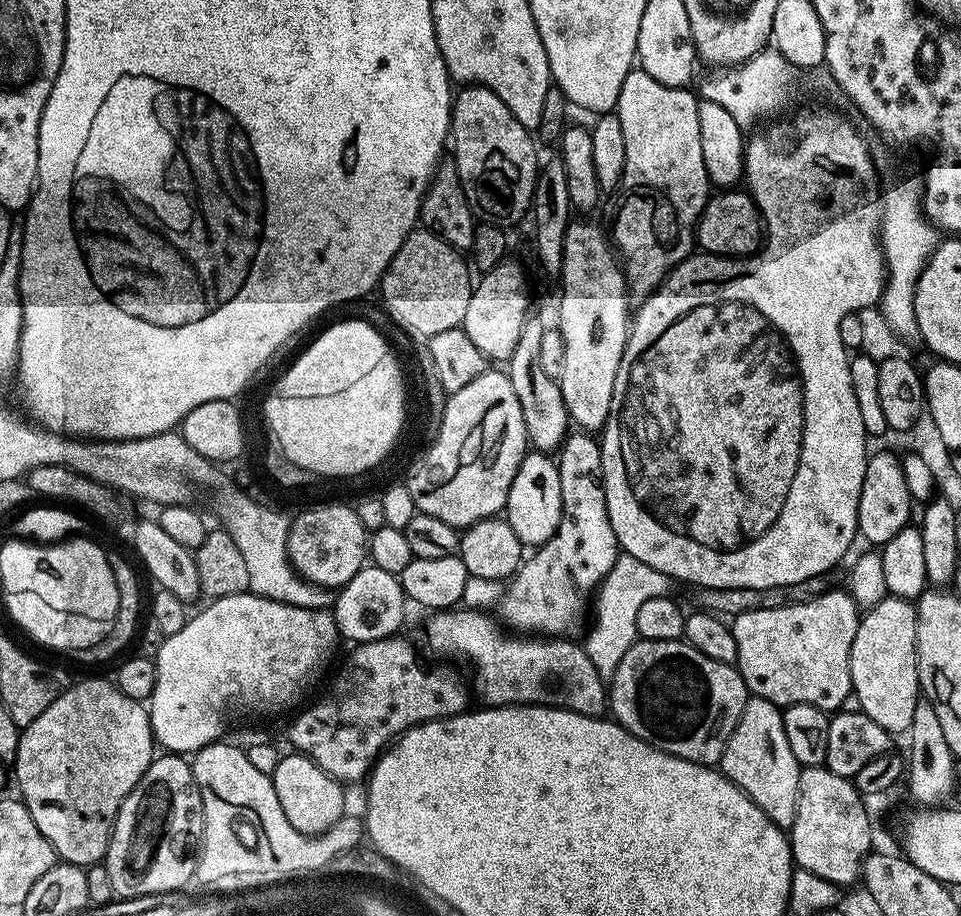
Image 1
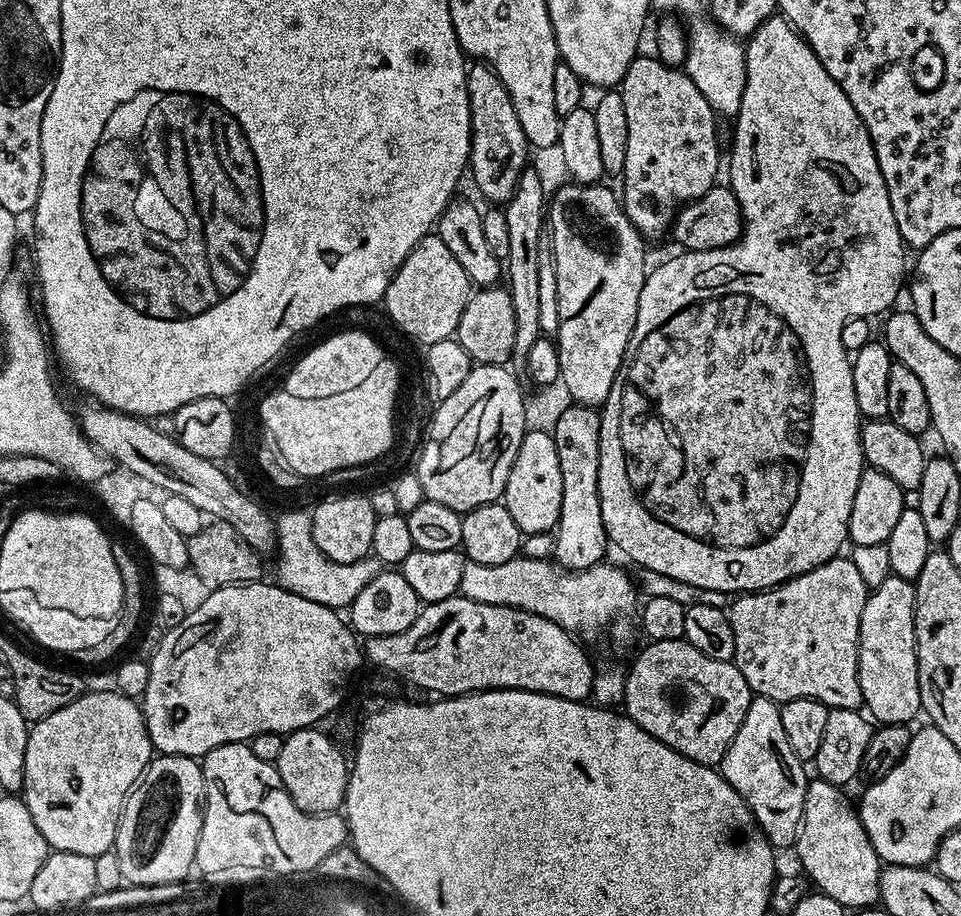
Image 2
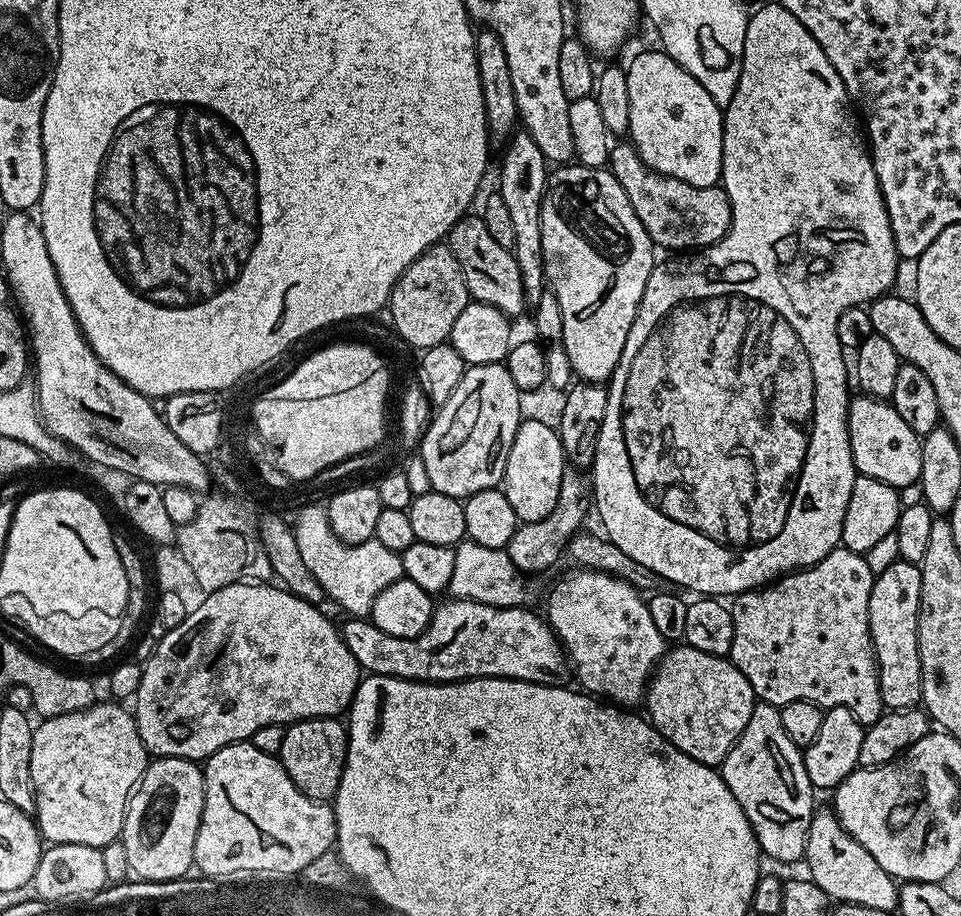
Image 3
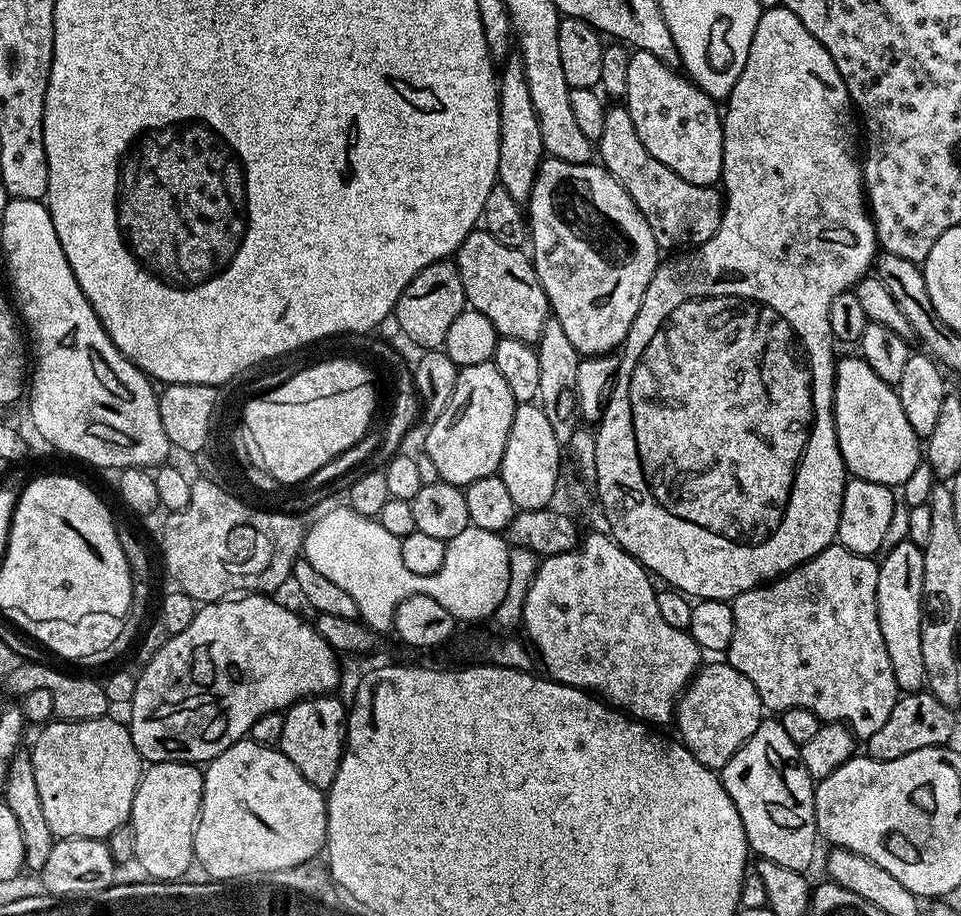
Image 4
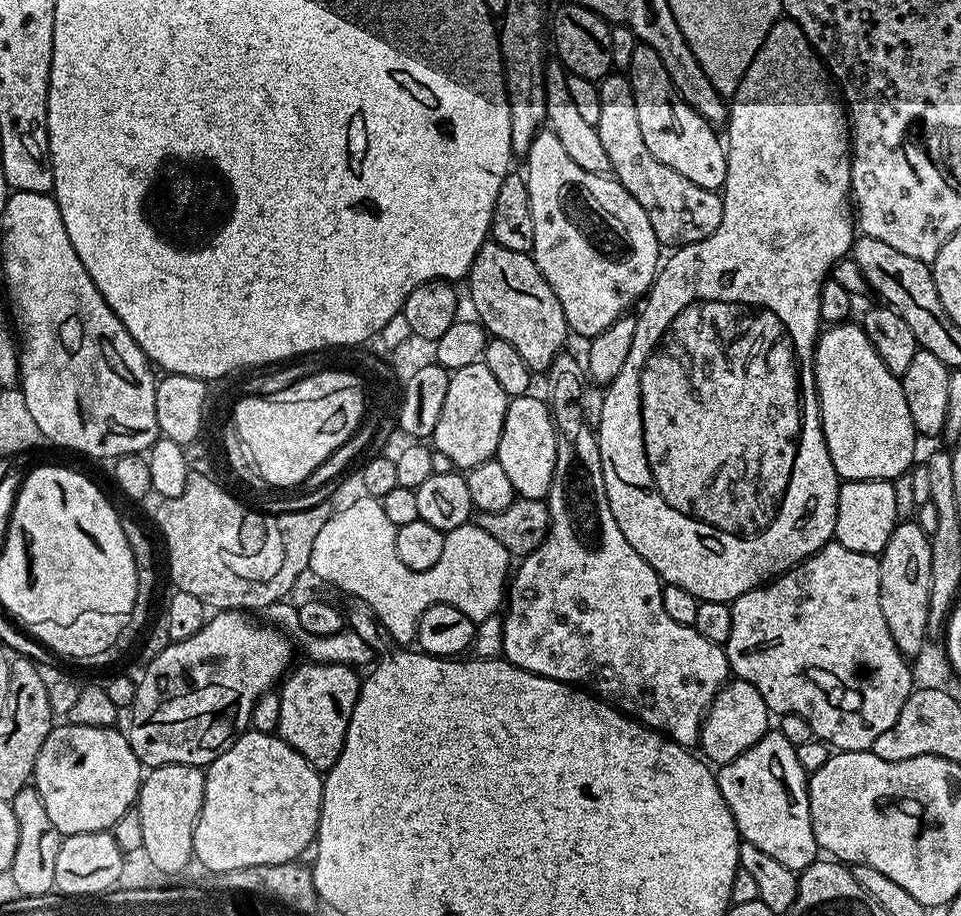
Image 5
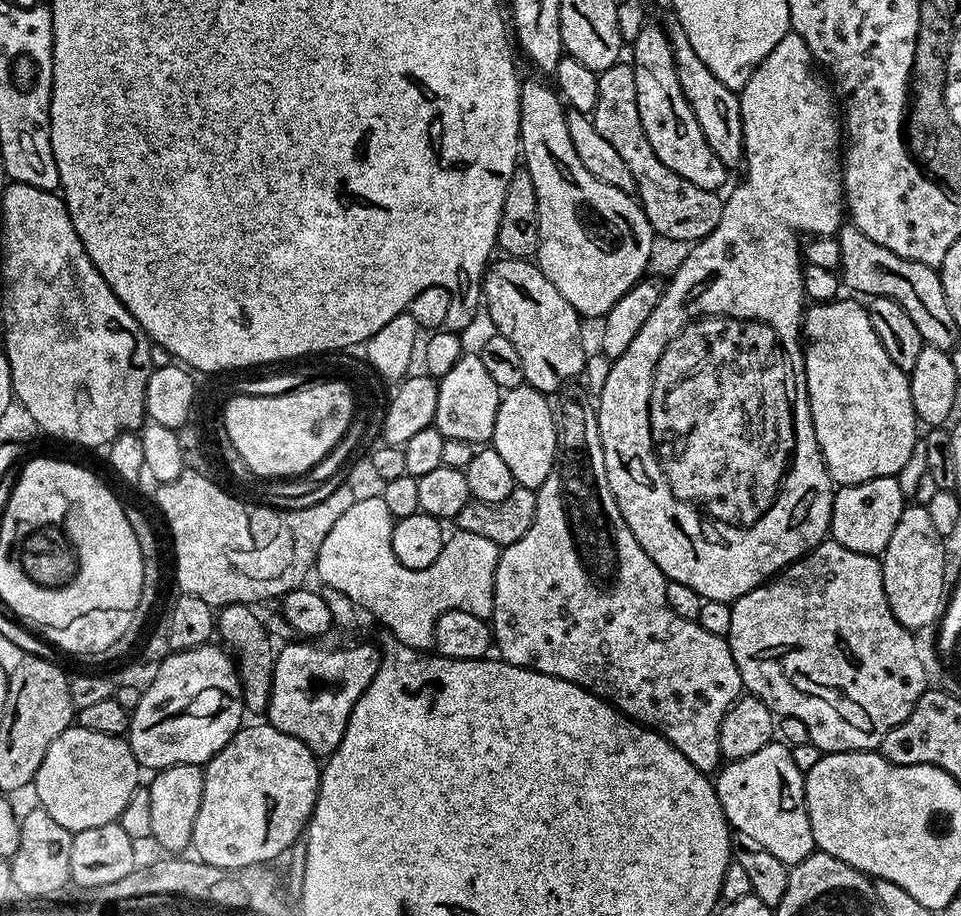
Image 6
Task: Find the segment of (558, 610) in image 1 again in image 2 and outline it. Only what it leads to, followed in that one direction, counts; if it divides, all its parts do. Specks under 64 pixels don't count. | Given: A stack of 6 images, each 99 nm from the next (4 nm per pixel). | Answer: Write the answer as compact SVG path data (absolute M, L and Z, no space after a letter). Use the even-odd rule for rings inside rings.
M571 403L551 432L558 450L558 470L562 470L562 510L554 529L551 555L565 570L579 570L601 563L610 549L602 522L602 502L598 498L598 442L600 413L587 404Z

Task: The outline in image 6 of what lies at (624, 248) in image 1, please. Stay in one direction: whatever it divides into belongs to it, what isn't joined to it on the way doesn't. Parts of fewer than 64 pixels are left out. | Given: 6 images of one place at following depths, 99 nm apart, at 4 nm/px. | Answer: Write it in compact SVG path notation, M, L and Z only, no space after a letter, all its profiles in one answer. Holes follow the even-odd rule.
M646 26L638 38L630 41L630 48L634 86L638 90L638 114L642 118L642 130L646 138L650 138L652 153L666 166L670 166L674 174L686 178L686 182L694 182L694 186L702 186L702 190L720 190L730 176L730 169L720 161L718 154L714 154L714 150L710 150L710 142L706 142L702 126L698 126L698 118L694 118L694 110L690 110L686 102L678 82L672 43L668 40L667 31L663 27Z

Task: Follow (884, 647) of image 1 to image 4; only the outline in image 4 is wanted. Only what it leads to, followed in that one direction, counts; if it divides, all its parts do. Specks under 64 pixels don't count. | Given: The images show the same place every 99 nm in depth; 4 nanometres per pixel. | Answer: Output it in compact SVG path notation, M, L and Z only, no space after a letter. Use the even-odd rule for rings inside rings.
M914 541L898 542L894 550L884 552L878 564L878 626L882 630L882 642L886 642L886 654L890 654L890 666L894 666L894 678L901 693L918 692L925 687L922 662L922 614L924 613L924 550Z

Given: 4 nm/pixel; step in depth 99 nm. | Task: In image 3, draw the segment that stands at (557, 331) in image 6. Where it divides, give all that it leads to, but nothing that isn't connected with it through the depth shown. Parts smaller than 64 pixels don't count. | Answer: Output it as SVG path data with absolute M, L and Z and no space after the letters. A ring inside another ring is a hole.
M465 214L446 237L448 248L458 258L458 266L462 266L462 278L466 278L468 295L473 301L486 303L496 307L509 318L515 318L526 308L524 303L524 287L522 274L518 270L518 262L512 257L511 248L498 246L494 238L490 238L490 230L486 230L483 215Z

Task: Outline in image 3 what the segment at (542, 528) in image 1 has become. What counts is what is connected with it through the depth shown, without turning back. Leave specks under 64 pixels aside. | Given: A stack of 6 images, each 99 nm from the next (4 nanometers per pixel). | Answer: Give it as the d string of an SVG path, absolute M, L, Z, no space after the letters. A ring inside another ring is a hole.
M521 419L518 434L514 434L514 446L510 446L510 454L506 458L502 481L502 490L520 524L538 522L554 510L565 467L566 457L559 431L545 423Z

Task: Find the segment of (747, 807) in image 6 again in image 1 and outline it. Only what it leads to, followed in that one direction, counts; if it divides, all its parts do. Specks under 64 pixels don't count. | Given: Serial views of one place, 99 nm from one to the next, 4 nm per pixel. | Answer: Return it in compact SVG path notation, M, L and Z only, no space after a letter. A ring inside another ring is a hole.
M760 696L749 698L742 710L742 718L738 718L738 726L734 726L730 734L718 768L764 811L770 822L788 830L798 810L798 778L802 765L790 751L790 742L786 742L783 717L783 711L770 701Z

